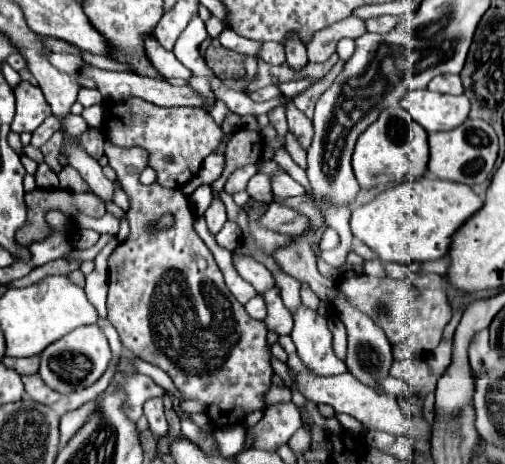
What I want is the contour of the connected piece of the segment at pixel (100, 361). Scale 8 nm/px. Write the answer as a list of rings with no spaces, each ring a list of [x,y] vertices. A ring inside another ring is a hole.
[[[98,325],[78,327],[78,331],[70,331],[70,335],[66,335],[66,339],[52,343],[50,347],[46,347],[46,351],[40,353],[38,375],[50,389],[54,389],[62,395],[68,395],[72,391],[80,391],[80,389],[94,385],[106,371],[110,357],[112,357],[112,353],[110,353],[108,339]]]

